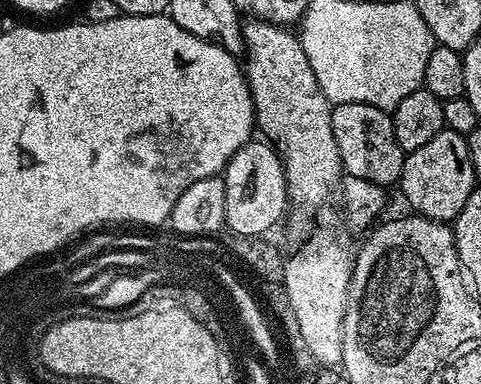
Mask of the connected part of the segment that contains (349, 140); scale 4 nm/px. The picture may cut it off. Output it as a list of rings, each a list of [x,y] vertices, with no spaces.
[[[369,104],[335,105],[332,109],[332,129],[338,142],[340,162],[347,175],[385,186],[395,185],[399,181],[406,154],[398,146],[392,117],[385,109]]]

